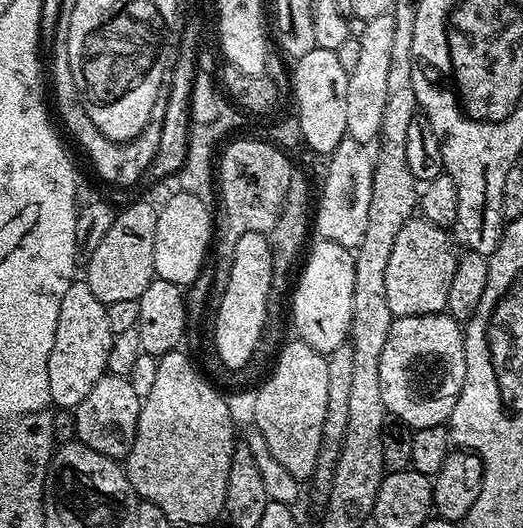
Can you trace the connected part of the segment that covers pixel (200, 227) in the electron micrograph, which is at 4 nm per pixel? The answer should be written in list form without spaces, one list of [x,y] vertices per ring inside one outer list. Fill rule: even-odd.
[[[179,190],[166,204],[158,207],[158,220],[156,221],[156,249],[154,250],[154,273],[164,281],[172,281],[177,287],[183,289],[196,281],[200,269],[208,261],[210,251],[210,238],[214,235],[214,219],[210,216],[211,204],[200,201],[200,197],[192,197],[192,193]]]

